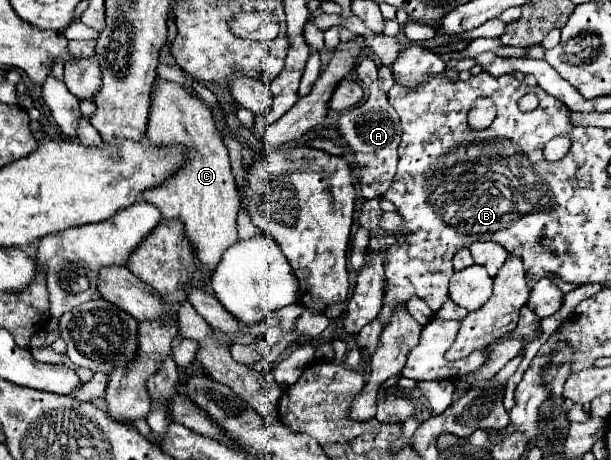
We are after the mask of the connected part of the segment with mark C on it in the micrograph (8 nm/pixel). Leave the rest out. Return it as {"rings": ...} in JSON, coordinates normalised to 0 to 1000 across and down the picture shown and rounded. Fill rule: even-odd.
{"rings":[[[265,172],[255,185],[245,233],[242,302],[245,311],[295,311],[311,324],[301,372],[291,372],[278,398],[239,415],[232,433],[259,450],[265,476],[291,476],[301,489],[304,520],[318,537],[321,567],[327,572],[331,611],[340,620],[347,589],[363,563],[363,550],[390,524],[386,472],[393,459],[393,433],[383,380],[376,372],[373,324],[363,311],[363,293],[354,280],[344,237],[291,180]]]}

